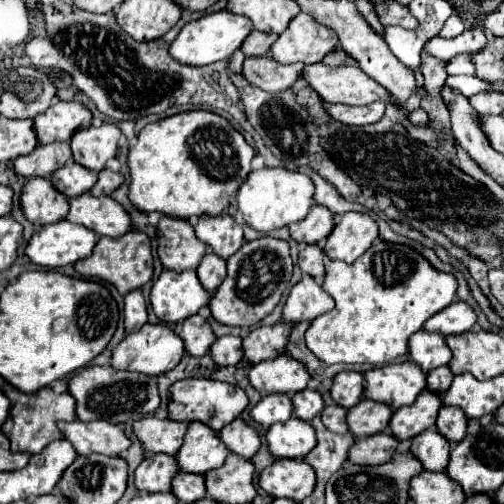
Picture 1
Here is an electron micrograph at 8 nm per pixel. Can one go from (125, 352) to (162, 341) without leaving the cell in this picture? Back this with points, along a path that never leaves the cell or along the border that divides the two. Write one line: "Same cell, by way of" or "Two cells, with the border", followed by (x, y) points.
Same cell, by way of (145, 352)

